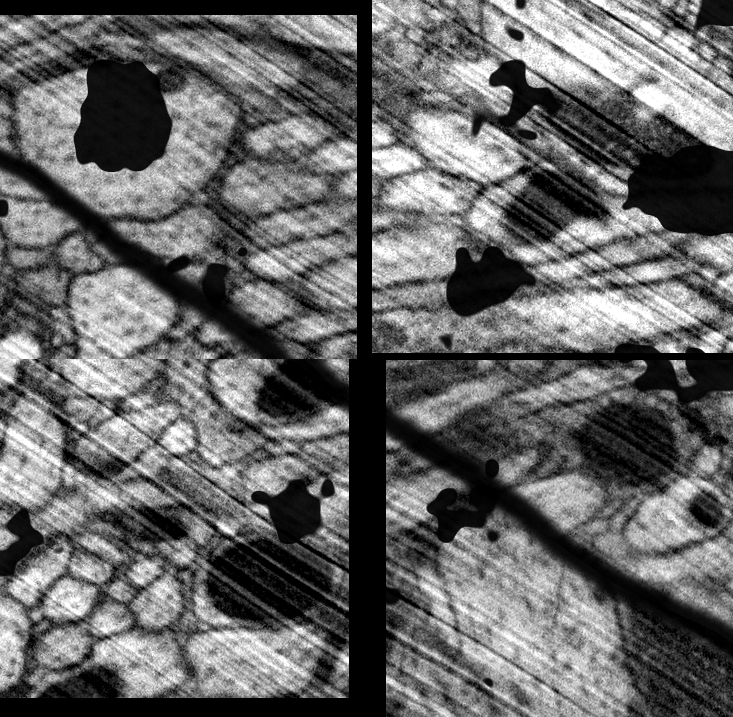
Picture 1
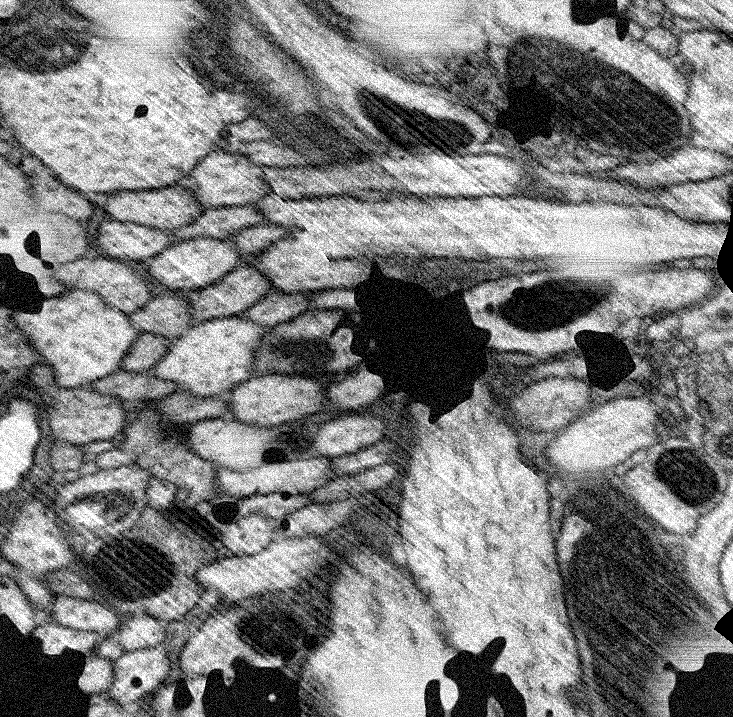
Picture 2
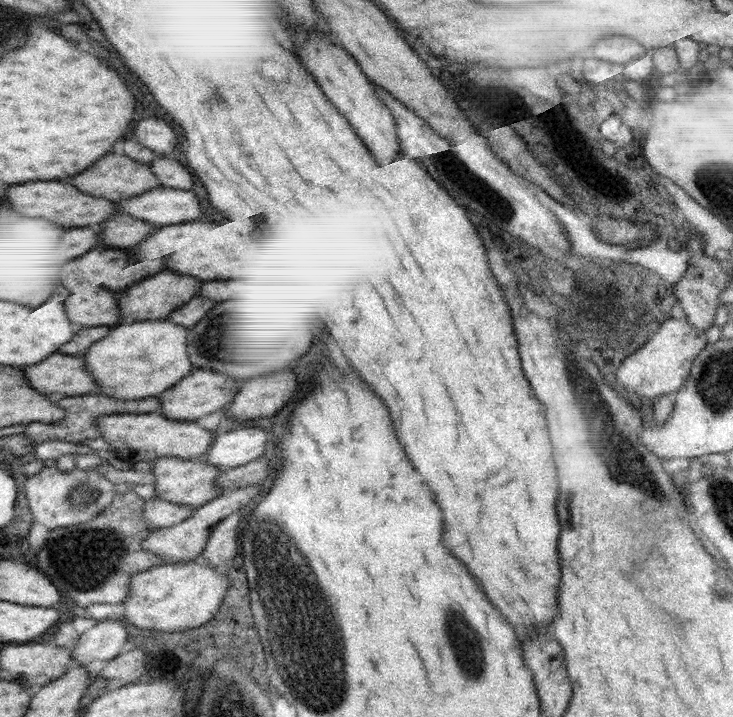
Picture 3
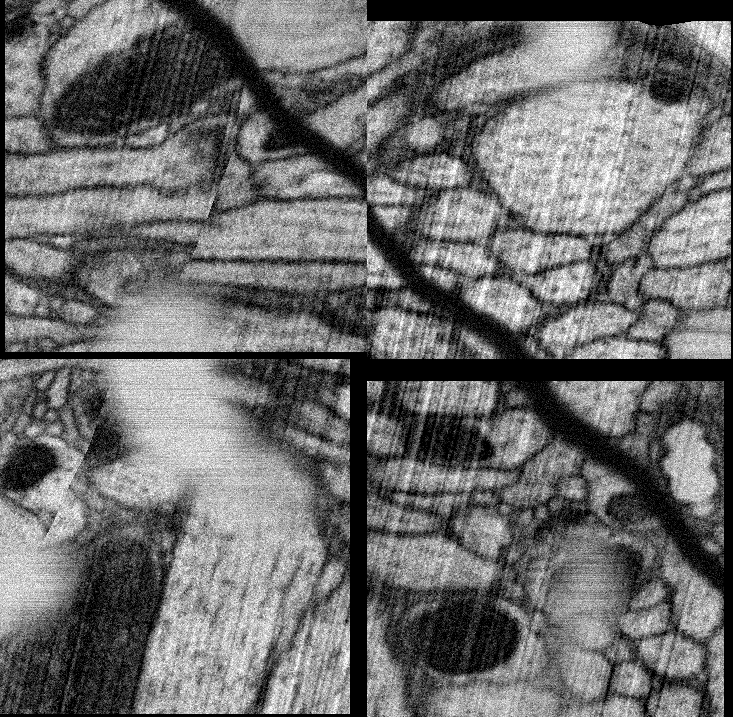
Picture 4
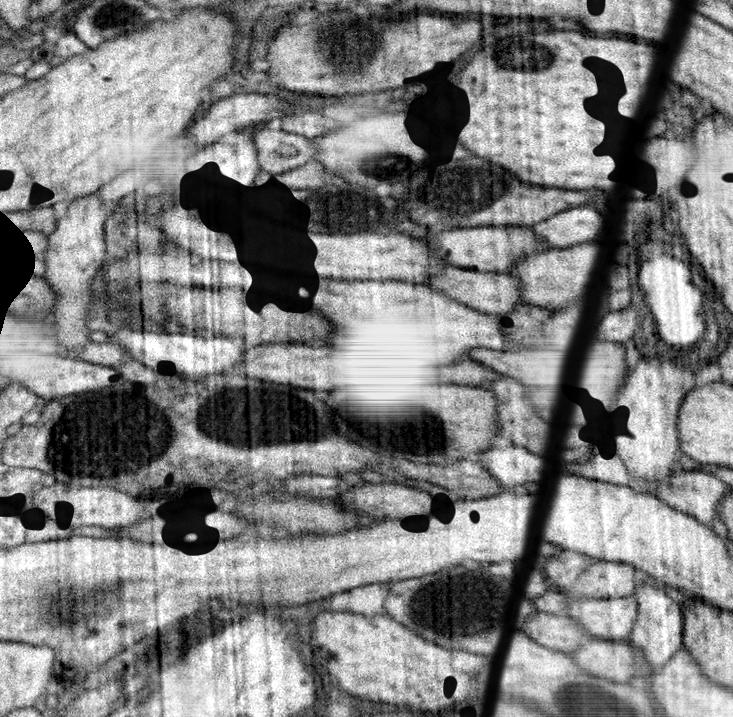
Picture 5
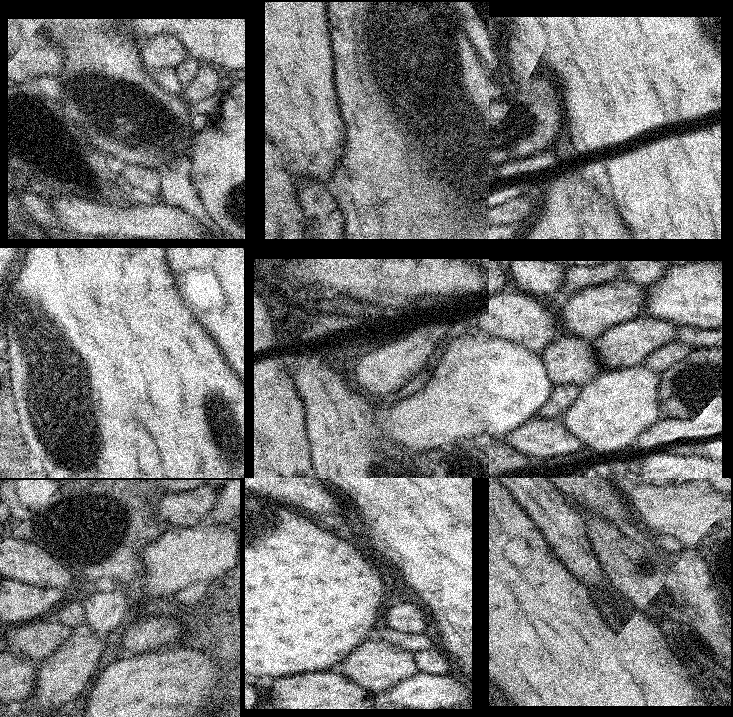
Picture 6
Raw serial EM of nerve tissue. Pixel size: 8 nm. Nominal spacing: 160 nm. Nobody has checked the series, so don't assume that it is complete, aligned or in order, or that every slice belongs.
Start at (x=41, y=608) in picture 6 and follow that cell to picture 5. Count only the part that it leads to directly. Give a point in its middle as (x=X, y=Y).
(x=600, y=618)

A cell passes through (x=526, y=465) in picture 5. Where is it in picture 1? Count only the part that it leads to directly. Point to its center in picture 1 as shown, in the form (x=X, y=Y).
(x=178, y=439)

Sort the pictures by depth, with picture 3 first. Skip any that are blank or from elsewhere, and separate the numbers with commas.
3, 6, 2, 4, 1, 5

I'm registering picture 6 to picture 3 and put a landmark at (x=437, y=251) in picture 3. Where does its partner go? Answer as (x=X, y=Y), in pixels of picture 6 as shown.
(x=671, y=40)

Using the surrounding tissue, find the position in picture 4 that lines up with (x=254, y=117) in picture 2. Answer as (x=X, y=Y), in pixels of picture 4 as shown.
(x=440, y=185)

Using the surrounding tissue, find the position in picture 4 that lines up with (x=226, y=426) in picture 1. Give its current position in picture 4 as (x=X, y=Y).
(x=508, y=471)

